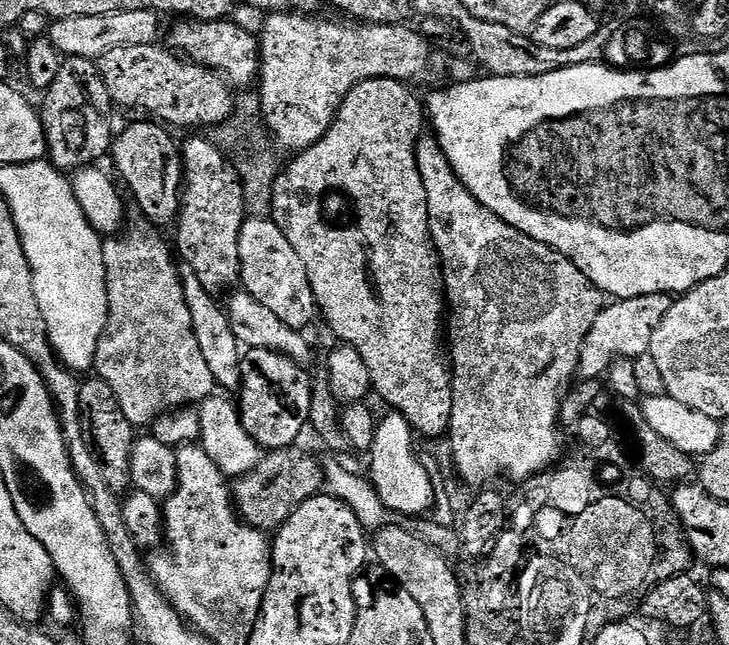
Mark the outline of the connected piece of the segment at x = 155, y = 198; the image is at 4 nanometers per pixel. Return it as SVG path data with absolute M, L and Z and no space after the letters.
M151 123L132 124L121 136L119 133L110 149L110 160L116 163L116 168L120 171L119 179L128 183L137 206L149 216L145 217L160 225L167 220L175 221L180 215L184 162L181 145L175 144L170 137L163 136L159 123Z

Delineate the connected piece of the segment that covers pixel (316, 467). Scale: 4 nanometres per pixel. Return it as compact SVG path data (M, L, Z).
M291 446L289 448L274 448L265 451L260 457L258 466L254 466L254 470L250 470L245 476L235 477L234 483L231 485L232 502L240 519L245 520L250 526L261 530L279 530L283 524L290 518L290 514L294 514L294 510L302 502L306 502L311 496L317 495L321 491L320 488L326 484L326 472L320 464L308 452L303 452L300 446Z

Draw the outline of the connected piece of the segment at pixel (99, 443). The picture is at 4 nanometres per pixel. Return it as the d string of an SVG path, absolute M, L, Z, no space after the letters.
M85 379L80 386L80 421L86 442L98 458L98 466L102 466L102 474L106 478L106 486L117 494L129 491L132 484L132 442L134 439L134 427L122 412L118 404L115 392L102 379Z

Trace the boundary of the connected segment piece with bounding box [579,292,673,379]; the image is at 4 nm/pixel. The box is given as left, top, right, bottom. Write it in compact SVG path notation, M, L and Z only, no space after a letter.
M659 292L646 294L629 300L616 300L609 306L601 307L594 326L590 326L590 334L586 334L586 342L580 355L579 375L583 378L603 377L612 366L617 356L646 356L651 353L654 330L662 326L662 318L672 309L673 297Z

